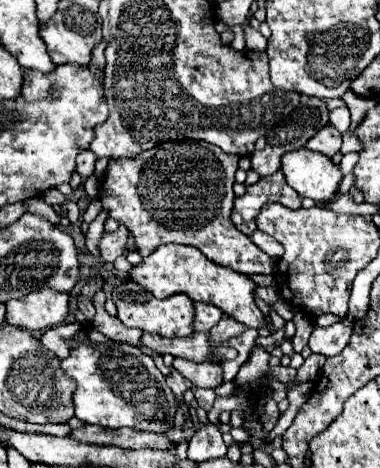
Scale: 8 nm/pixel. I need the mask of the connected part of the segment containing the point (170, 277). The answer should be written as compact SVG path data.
M160 245L152 255L144 257L138 265L134 265L128 273L128 279L140 283L146 291L156 295L158 299L170 297L174 293L186 293L192 301L204 301L218 305L228 317L244 323L246 327L262 327L264 315L254 301L254 281L242 273L220 267L212 263L200 249L188 245Z

